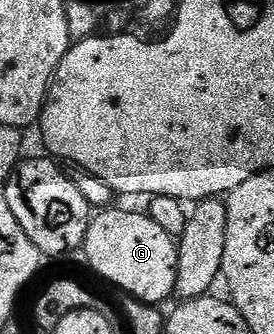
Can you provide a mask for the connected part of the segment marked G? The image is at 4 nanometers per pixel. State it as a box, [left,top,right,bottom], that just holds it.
[82,206,178,306]

